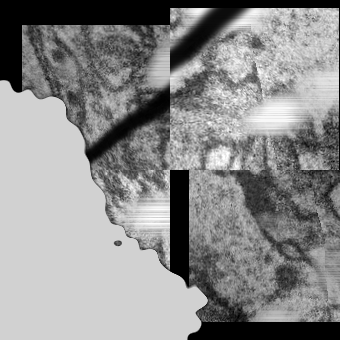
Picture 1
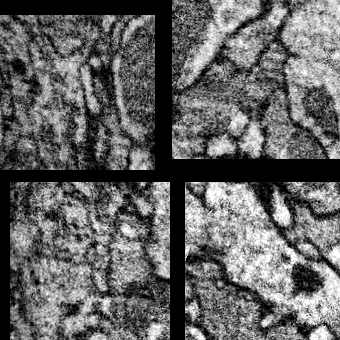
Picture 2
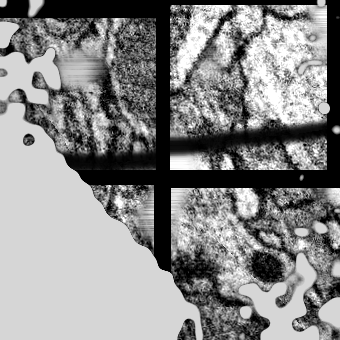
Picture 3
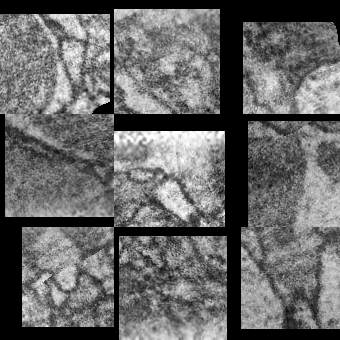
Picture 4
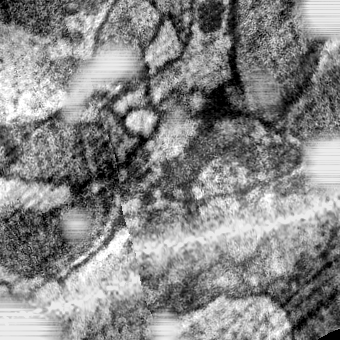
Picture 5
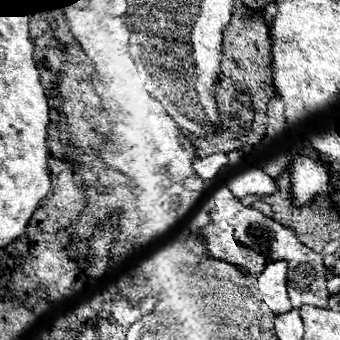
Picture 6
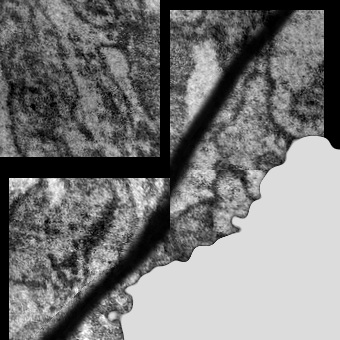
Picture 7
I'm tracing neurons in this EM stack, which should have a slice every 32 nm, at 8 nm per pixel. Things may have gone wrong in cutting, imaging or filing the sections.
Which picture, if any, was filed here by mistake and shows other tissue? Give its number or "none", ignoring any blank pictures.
none

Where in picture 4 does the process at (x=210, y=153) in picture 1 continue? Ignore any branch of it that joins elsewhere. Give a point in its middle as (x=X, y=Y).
(x=57, y=298)

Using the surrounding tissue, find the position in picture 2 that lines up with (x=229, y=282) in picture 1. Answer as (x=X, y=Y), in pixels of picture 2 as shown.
(x=241, y=272)

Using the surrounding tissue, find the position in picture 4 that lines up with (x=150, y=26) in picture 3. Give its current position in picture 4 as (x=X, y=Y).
(x=22, y=101)

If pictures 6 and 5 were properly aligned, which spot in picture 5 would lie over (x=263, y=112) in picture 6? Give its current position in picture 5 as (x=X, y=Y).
(x=74, y=129)

